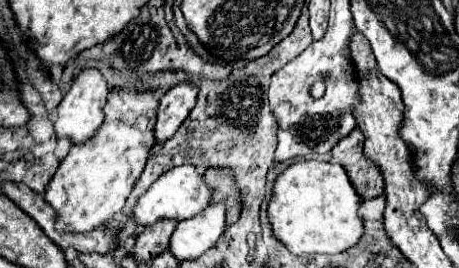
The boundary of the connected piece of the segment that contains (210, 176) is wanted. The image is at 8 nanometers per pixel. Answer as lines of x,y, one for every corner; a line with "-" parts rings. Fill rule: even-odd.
208,168
204,172
206,184
212,188
212,202
226,202
228,208
228,226
240,218
242,200
240,190
234,182
234,174
226,168

